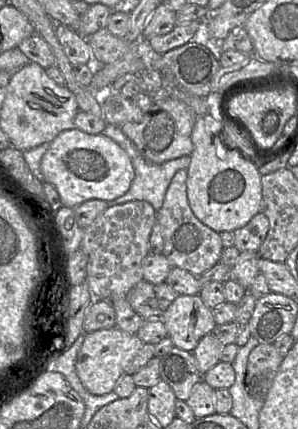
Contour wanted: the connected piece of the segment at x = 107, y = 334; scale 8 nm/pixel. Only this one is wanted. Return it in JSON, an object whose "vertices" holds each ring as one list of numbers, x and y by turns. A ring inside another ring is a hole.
{"vertices":[[116,326,85,334,76,359,76,373,82,385,93,395,112,392,116,382,125,373,125,369,142,344,137,334,127,333]]}

